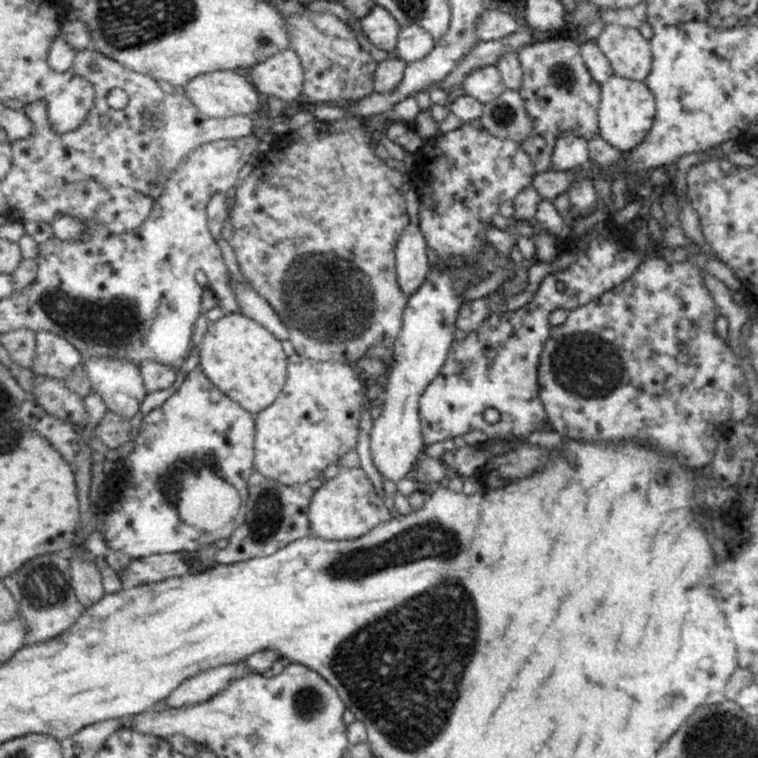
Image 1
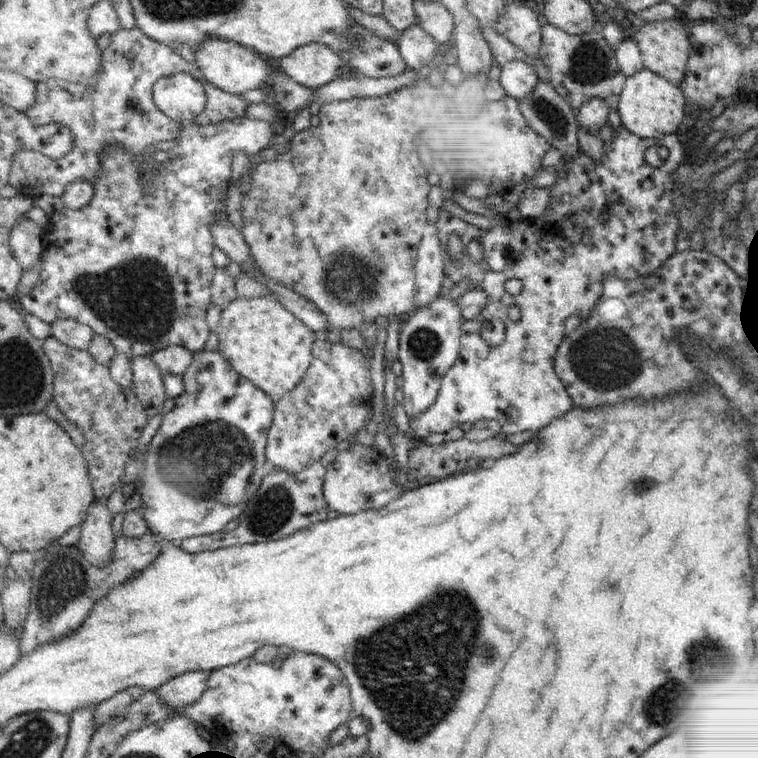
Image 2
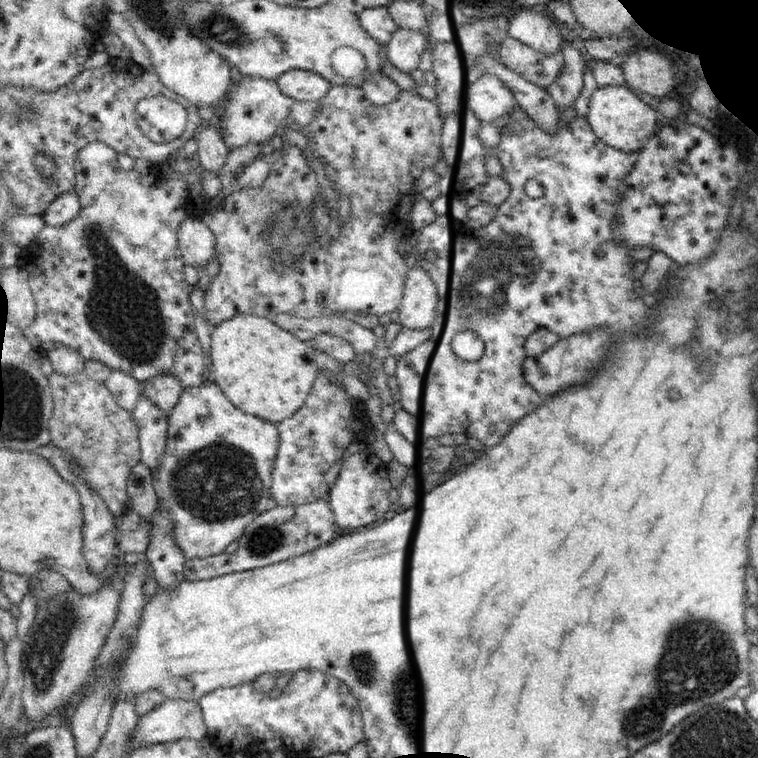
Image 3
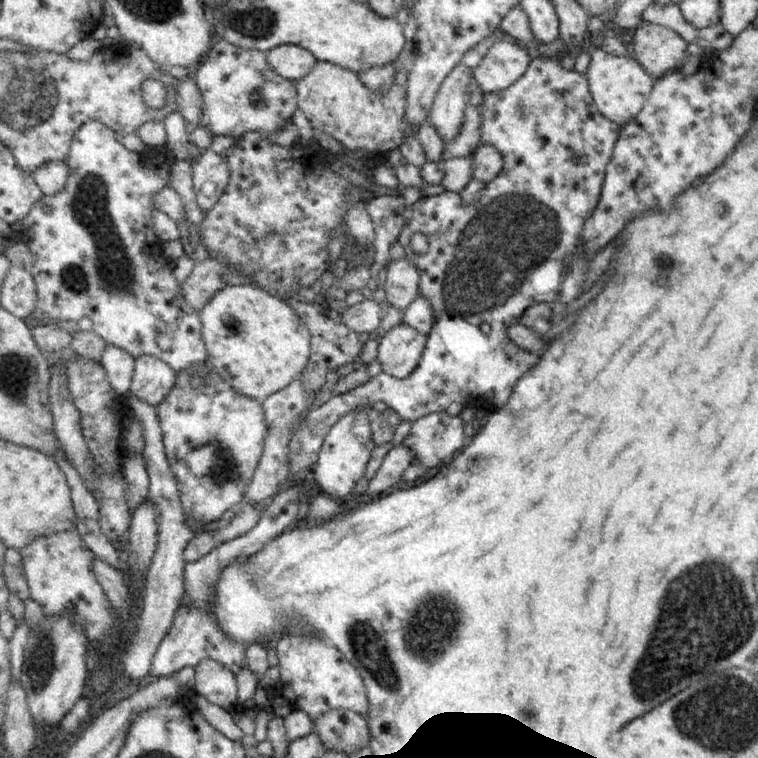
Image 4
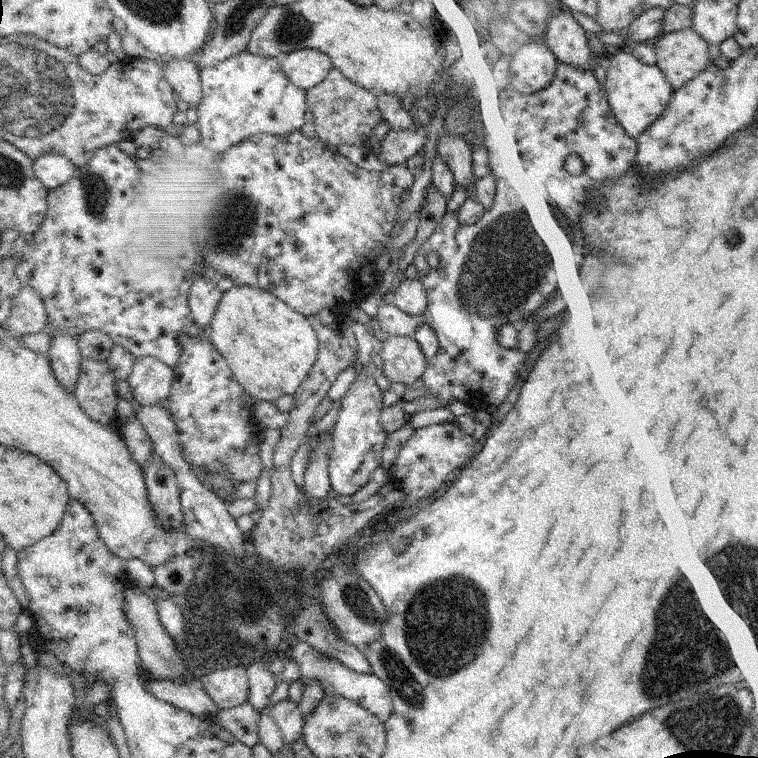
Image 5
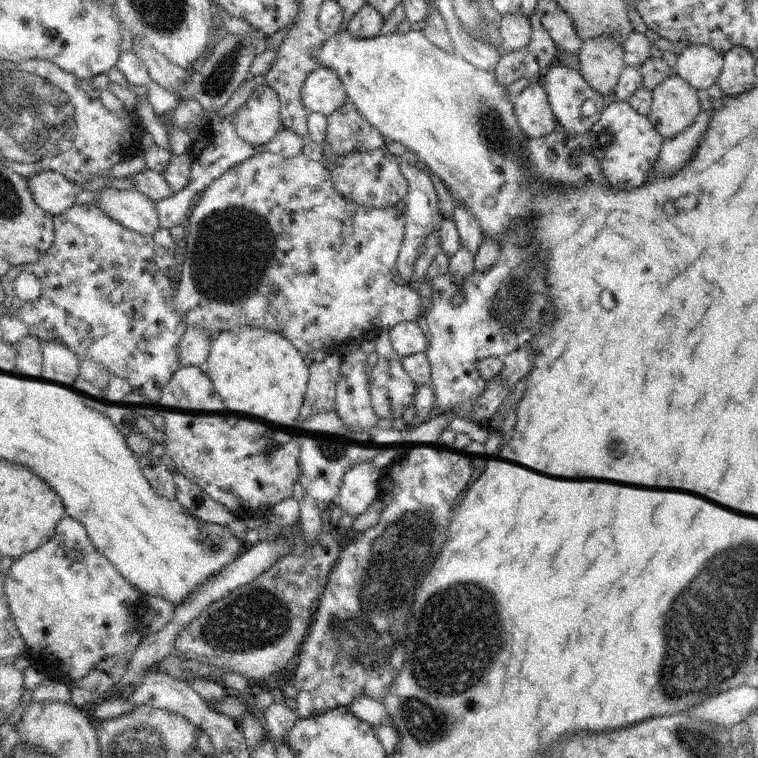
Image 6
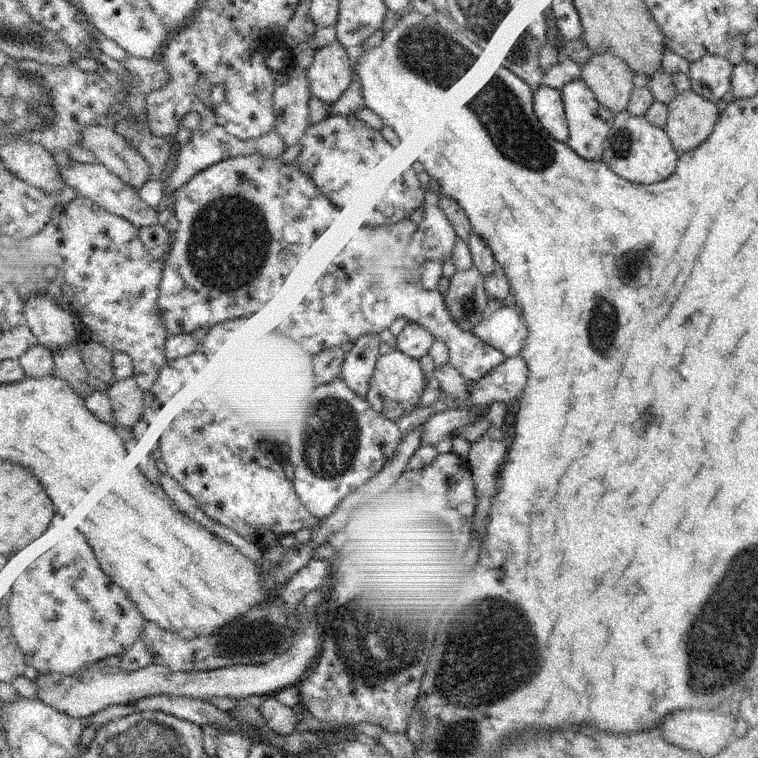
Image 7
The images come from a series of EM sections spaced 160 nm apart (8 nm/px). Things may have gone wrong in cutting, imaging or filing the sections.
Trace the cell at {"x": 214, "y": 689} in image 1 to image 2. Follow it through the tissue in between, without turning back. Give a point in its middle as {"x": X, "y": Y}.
{"x": 181, "y": 692}

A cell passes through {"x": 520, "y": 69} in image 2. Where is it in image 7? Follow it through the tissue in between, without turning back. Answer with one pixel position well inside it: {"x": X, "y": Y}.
{"x": 549, "y": 104}

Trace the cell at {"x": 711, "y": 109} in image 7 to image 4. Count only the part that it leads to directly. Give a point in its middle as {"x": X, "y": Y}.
{"x": 659, "y": 49}

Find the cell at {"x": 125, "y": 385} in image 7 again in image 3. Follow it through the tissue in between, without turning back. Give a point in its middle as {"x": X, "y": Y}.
{"x": 165, "y": 390}

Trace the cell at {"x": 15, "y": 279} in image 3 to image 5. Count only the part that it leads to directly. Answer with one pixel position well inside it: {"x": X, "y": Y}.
{"x": 30, "y": 316}

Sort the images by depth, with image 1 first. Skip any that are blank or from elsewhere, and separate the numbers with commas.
1, 2, 3, 4, 5, 6, 7

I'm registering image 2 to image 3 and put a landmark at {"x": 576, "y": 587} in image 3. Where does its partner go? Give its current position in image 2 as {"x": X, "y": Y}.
{"x": 596, "y": 577}

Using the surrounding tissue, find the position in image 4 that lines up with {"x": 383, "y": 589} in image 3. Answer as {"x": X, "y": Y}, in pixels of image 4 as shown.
{"x": 366, "y": 558}

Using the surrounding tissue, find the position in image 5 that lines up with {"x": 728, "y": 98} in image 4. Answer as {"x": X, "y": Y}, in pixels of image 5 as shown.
{"x": 748, "y": 99}

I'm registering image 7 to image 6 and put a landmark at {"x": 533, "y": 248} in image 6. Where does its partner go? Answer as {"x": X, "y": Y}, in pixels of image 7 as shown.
{"x": 541, "y": 245}

